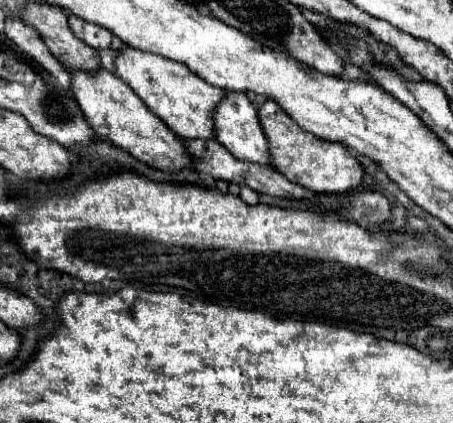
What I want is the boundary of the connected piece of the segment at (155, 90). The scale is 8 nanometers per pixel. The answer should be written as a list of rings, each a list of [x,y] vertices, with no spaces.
[[[124,48],[118,50],[116,56],[116,76],[120,76],[142,102],[166,122],[166,126],[172,126],[180,138],[214,138],[214,110],[222,102],[226,90],[204,82],[182,62],[172,62],[164,56],[140,52],[136,48]]]

